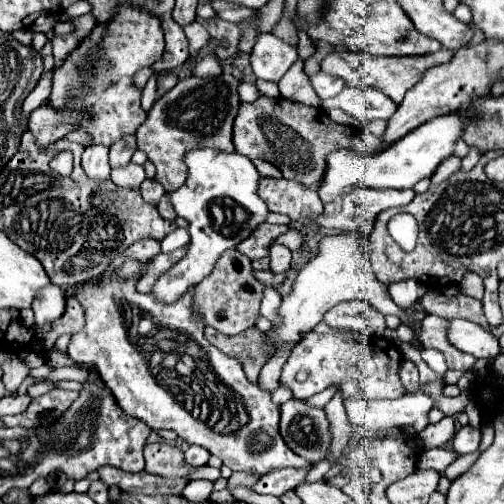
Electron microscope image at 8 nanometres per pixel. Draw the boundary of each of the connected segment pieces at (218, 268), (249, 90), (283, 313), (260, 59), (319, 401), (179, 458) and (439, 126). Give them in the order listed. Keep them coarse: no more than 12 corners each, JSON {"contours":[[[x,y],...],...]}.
{"contours":[[[237,249],[223,251],[193,291],[219,333],[255,325],[263,285]],[[255,83],[239,85],[239,99],[243,103],[259,99]],[[327,235],[297,273],[267,331],[269,357],[341,301],[397,315],[365,241]],[[261,33],[251,53],[257,79],[279,81],[297,49]],[[327,387],[325,391],[307,399],[311,405],[325,407],[333,397],[337,387]],[[167,443],[145,445],[145,471],[185,477],[183,451]],[[461,111],[409,131],[389,149],[327,157],[317,193],[353,185],[407,189],[453,155]]]}

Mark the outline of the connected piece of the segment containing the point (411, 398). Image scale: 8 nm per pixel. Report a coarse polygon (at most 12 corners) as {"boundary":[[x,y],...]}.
{"boundary":[[421,389],[393,401],[343,401],[353,425],[411,425],[421,433],[433,399]]}

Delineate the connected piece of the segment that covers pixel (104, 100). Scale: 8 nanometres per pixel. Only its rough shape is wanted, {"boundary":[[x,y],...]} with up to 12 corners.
{"boundary":[[121,7],[53,73],[49,105],[89,109],[111,147],[145,115],[133,75],[161,59],[157,17]]}

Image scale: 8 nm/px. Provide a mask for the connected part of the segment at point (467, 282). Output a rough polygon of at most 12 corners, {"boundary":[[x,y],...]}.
{"boundary":[[463,275],[457,287],[473,299],[483,297],[483,279]]}

